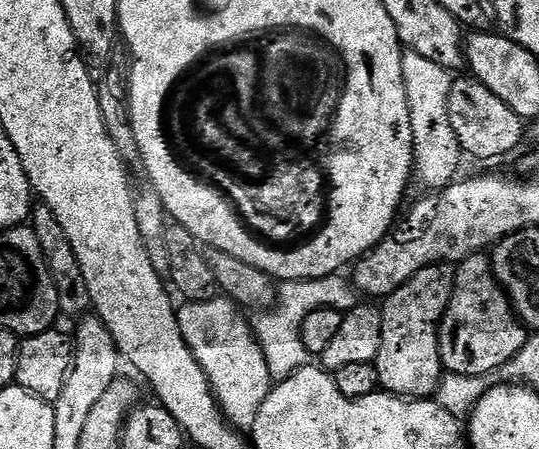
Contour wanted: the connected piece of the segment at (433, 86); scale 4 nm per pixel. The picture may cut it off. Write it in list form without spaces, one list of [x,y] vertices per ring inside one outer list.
[[[407,50],[401,60],[401,76],[405,76],[405,96],[409,104],[409,124],[413,128],[413,144],[415,145],[415,168],[413,171],[417,182],[428,186],[431,192],[438,192],[456,181],[459,161],[465,158],[457,140],[457,132],[453,132],[453,124],[449,124],[449,92],[452,75],[445,67],[425,60],[413,50]]]

